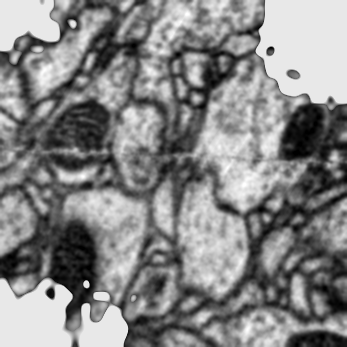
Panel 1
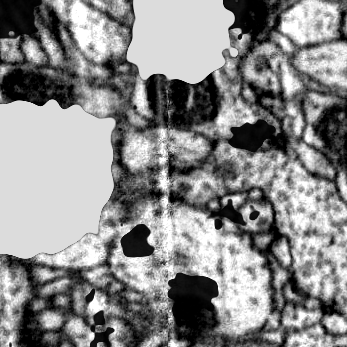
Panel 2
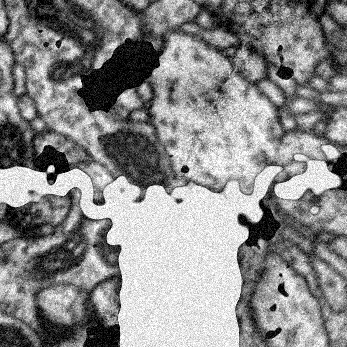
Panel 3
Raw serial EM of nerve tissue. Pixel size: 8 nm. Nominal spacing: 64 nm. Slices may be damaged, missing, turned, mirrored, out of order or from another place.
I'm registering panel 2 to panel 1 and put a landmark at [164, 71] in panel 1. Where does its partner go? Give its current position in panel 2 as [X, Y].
[252, 178]

